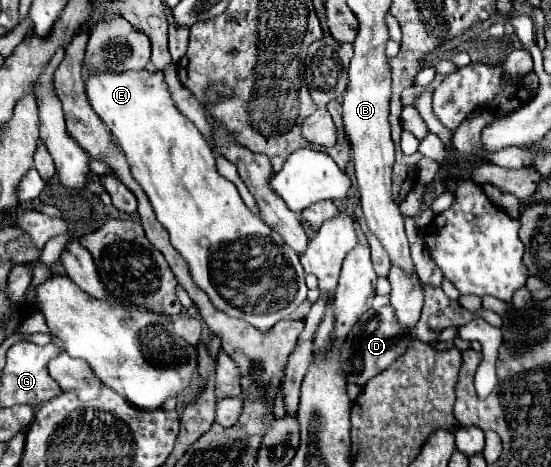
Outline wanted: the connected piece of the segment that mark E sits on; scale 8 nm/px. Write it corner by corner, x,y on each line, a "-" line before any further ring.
131,70
131,72
97,72
85,82
87,96
93,110
105,122
121,146
131,174
145,190
157,220
167,228
173,248
187,260
193,282
205,290
217,310
241,320
251,320
261,332
271,330
307,298
305,270
295,250
285,246
283,238
275,234
257,214
253,214
241,200
233,182
217,172
215,154
205,142
195,124
185,118
173,104
163,74
159,70

